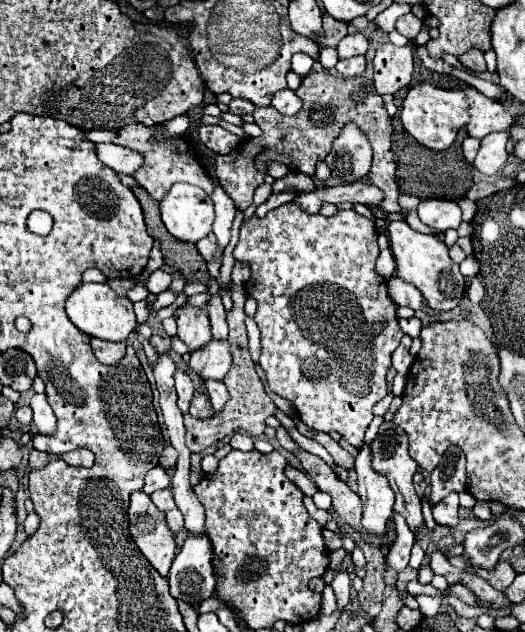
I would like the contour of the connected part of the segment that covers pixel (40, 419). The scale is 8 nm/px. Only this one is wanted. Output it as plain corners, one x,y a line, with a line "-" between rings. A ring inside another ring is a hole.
34,395
30,399
30,407
34,411
34,425
40,433
50,435
56,431
56,415
52,413
52,407
44,395

